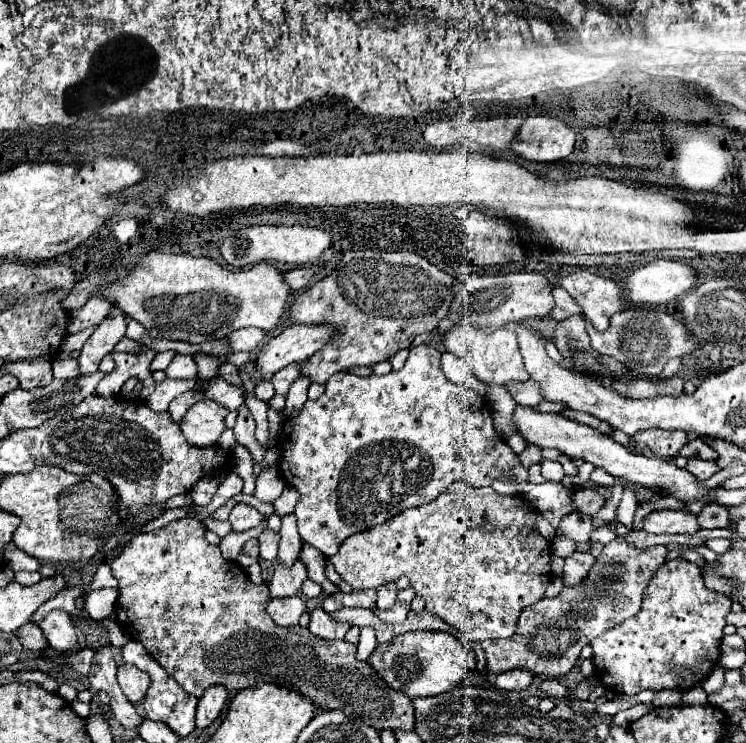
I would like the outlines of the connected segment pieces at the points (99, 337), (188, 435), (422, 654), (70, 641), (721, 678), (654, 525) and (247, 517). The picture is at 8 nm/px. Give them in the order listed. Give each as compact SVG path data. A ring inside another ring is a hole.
M123 313L115 317L107 317L103 319L103 323L99 323L95 333L89 337L89 341L81 349L81 357L79 357L81 375L97 371L101 359L107 353L111 353L113 347L125 337L125 329L127 329L127 321Z
M213 399L197 401L179 423L185 441L193 447L209 447L217 443L225 429L227 413L229 409Z
M421 631L397 637L385 645L377 645L367 663L377 675L395 691L403 691L409 697L441 695L459 685L467 673L477 665L475 653L467 649L457 637L441 631Z
M51 611L41 621L37 621L45 639L59 651L71 651L77 643L77 627L67 611Z
M717 665L717 669L713 669L713 673L709 673L709 677L701 683L701 687L703 687L707 693L713 693L713 691L717 691L723 683L725 683L725 671Z
M665 509L653 511L647 515L645 531L649 533L697 533L701 525L697 523L697 515L689 513L687 509Z
M237 503L229 513L229 523L231 523L235 533L241 533L241 531L247 531L251 527L257 527L261 523L261 513L251 505Z

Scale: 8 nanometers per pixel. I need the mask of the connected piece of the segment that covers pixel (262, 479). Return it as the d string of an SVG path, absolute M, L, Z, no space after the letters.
M267 467L259 473L257 477L257 491L255 491L255 497L263 499L265 503L273 503L281 491L285 487L285 479L283 475L279 473L277 467Z

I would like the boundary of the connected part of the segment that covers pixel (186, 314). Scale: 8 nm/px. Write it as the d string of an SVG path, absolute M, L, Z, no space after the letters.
M155 251L139 259L139 263L135 263L127 275L123 275L119 281L115 281L109 287L103 287L99 293L105 295L107 299L113 299L115 305L127 317L139 321L147 329L147 333L151 327L161 325L163 329L161 337L187 341L187 343L203 343L207 339L219 339L241 327L257 327L263 331L281 327L287 321L285 313L289 307L289 297L293 295L291 287L283 279L283 271L269 263L255 265L247 271L229 271L207 257L165 255Z

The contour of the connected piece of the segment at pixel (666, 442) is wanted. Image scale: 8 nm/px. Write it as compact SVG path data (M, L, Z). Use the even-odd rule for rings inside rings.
M649 429L635 435L637 443L643 447L649 447L659 457L675 457L683 445L687 445L687 433L677 431L661 431L661 429Z

